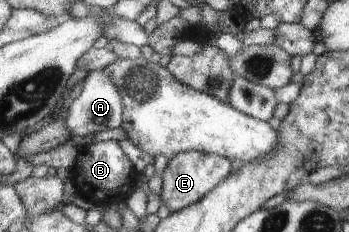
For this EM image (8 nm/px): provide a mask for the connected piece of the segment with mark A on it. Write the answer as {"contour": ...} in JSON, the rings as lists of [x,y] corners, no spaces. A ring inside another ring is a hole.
{"contour":[[[92,70],[83,82],[82,93],[71,104],[69,128],[73,136],[87,136],[95,132],[103,132],[123,126],[123,96],[113,80],[113,76],[105,70]]]}

